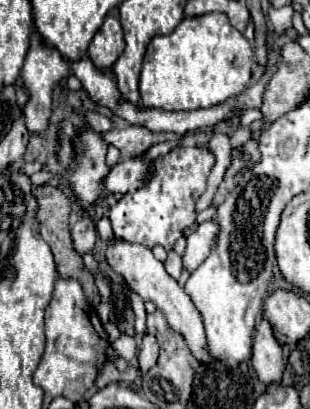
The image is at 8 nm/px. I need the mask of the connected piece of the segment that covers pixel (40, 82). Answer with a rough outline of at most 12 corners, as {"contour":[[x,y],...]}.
{"contour":[[32,30],[22,66],[30,132],[48,126],[54,86],[68,60]]}

